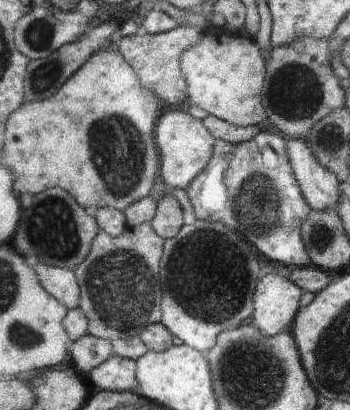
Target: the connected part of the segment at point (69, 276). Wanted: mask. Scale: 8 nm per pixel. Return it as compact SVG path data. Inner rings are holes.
M38 263L35 266L42 286L68 308L80 307L82 289L75 269L60 268L52 264Z

